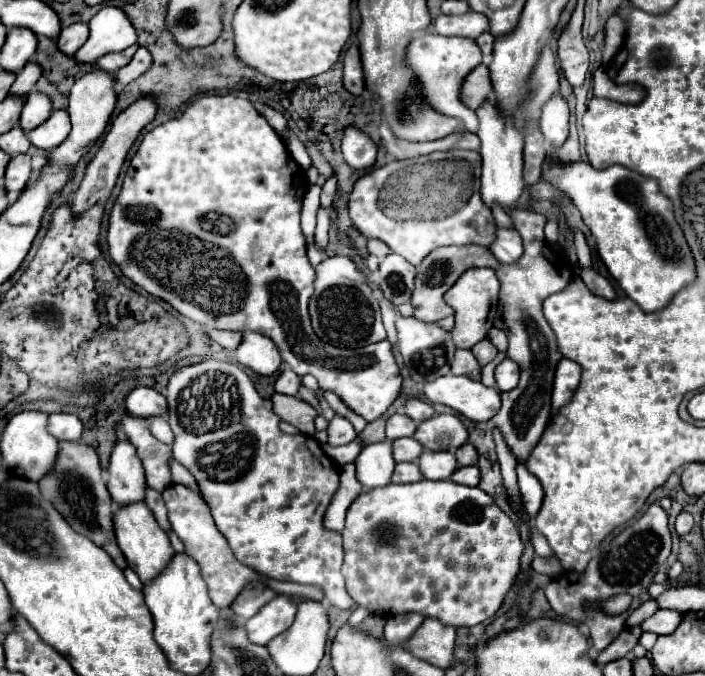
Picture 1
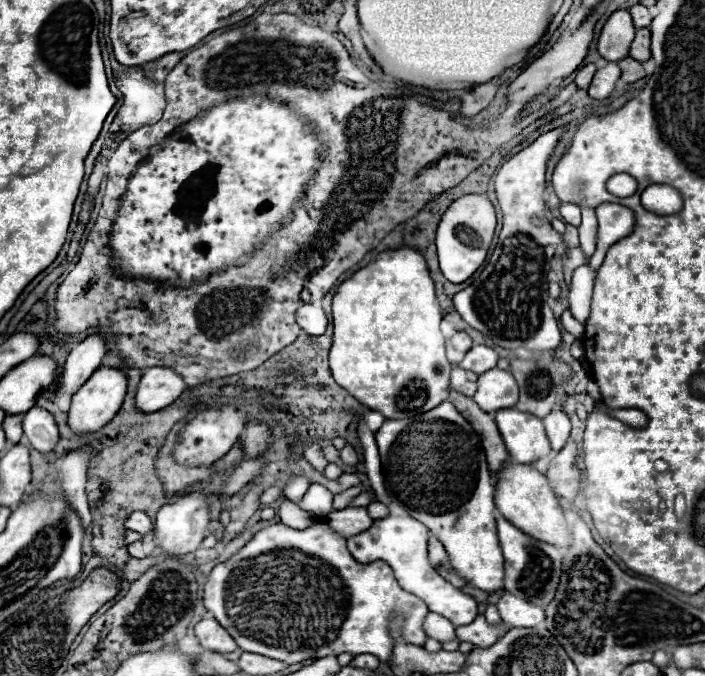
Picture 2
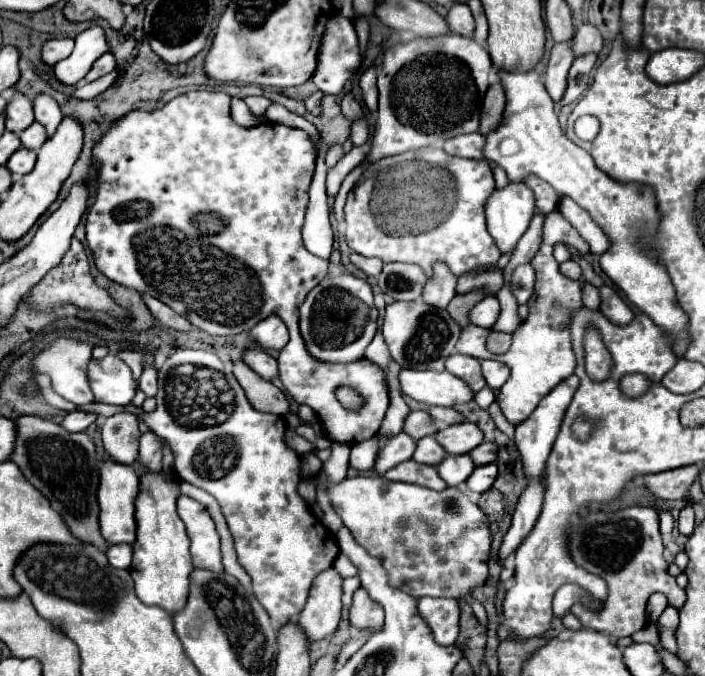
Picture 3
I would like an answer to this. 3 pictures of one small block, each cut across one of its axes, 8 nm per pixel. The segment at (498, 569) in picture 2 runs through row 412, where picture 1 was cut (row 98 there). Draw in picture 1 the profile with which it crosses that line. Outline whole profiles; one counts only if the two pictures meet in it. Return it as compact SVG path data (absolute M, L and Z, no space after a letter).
M430 30L414 38L406 48L406 66L418 78L424 92L424 100L428 100L428 104L432 104L432 108L436 108L440 114L462 120L470 132L478 130L478 118L474 110L462 104L460 88L468 72L472 72L480 62L482 62L482 54L472 38L450 38Z

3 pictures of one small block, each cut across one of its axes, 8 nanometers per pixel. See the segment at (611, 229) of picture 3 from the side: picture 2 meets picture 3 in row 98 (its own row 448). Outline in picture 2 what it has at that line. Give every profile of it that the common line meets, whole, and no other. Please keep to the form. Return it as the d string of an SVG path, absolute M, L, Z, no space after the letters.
M506 408L498 410L494 420L514 464L530 464L552 452L540 418L518 412L514 408Z

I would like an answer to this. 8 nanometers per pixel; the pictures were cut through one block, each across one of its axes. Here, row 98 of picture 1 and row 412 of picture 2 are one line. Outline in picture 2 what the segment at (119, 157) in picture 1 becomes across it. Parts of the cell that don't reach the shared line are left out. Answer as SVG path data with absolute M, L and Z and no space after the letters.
M152 366L144 372L136 388L134 402L140 412L150 414L164 406L170 406L184 390L188 390L188 386L172 368Z

